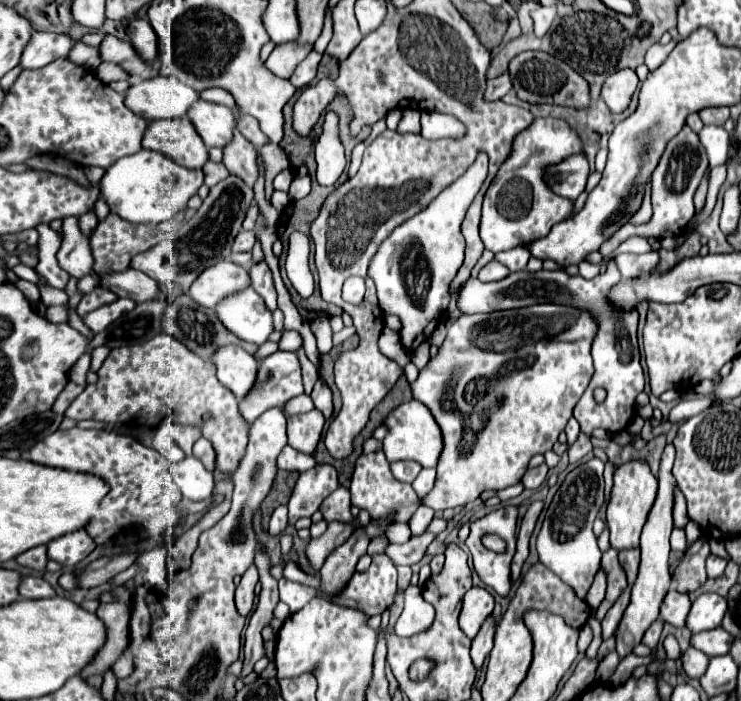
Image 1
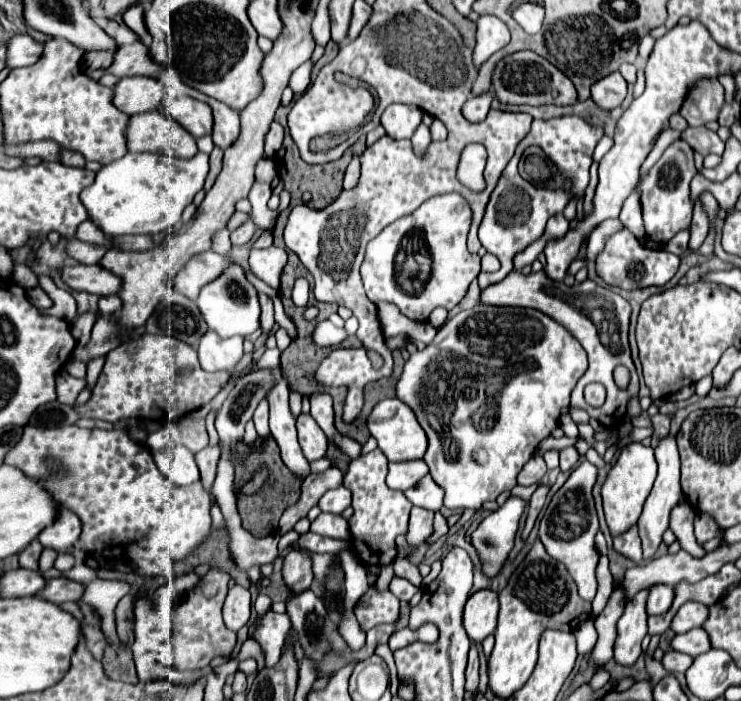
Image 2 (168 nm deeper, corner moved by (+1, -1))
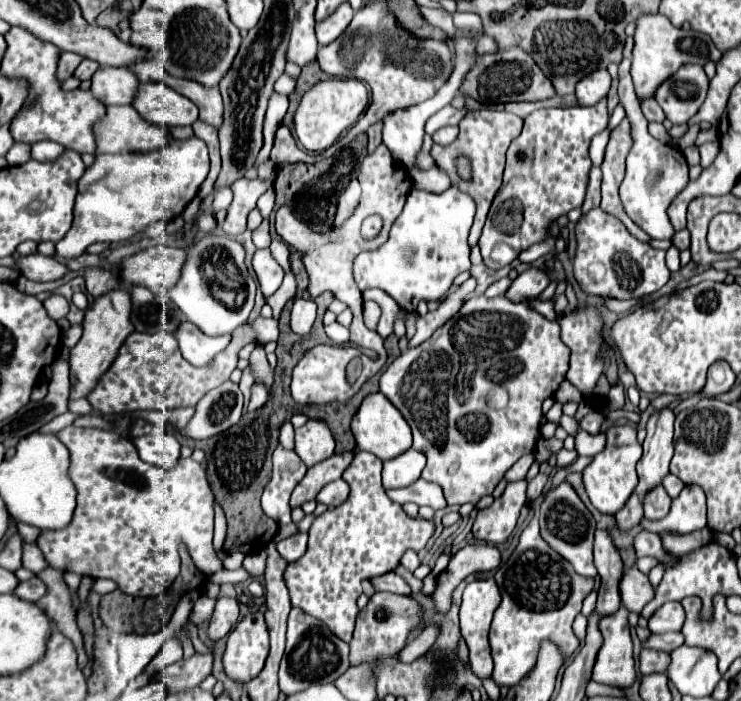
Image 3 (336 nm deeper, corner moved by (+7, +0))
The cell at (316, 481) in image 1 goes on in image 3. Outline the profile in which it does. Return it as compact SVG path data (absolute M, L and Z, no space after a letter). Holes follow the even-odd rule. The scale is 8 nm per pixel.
M343 451L343 453L335 453L333 457L313 465L305 477L301 479L301 483L295 487L293 495L291 495L291 507L299 507L305 501L311 501L317 497L317 493L331 481L339 479L343 475L343 471L351 465L355 453L353 451Z

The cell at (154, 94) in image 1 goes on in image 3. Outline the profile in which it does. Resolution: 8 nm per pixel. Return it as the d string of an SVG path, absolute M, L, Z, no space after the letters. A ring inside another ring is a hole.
M101 67L91 77L91 93L103 105L129 105L135 99L139 79L127 67Z

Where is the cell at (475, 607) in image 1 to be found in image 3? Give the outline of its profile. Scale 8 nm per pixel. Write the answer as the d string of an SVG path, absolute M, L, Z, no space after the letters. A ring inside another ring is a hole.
M477 579L477 581L469 583L463 591L463 603L461 603L461 611L459 611L461 635L465 637L465 641L469 645L471 671L479 679L489 679L491 671L493 671L493 659L491 659L491 649L489 649L489 625L493 619L493 611L499 607L499 601L501 601L499 587L493 579Z

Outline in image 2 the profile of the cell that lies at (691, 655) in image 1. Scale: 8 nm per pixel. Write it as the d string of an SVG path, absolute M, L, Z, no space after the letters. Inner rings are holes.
M669 650L669 652L663 656L663 666L665 666L671 674L685 672L691 664L693 664L693 658L687 656L687 654L681 654L681 652L677 652L677 650Z

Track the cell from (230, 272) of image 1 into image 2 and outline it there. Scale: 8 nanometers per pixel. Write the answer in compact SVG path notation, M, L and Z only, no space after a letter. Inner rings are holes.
M213 250L193 256L189 264L175 276L175 290L181 292L183 296L189 296L189 300L197 300L201 286L205 286L205 282L213 282L213 278L219 278L225 266L229 266L229 258Z

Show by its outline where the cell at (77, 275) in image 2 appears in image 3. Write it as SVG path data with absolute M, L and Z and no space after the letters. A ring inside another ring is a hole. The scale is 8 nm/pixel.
M39 253L19 257L15 261L15 269L31 281L53 281L53 279L59 279L67 273L63 263L59 263L53 257L39 255Z

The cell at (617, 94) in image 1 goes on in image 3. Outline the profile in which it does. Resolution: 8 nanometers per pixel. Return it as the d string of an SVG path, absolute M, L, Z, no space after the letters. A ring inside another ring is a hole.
M597 69L595 73L589 73L587 77L583 77L583 81L579 81L575 95L577 95L577 103L579 105L595 105L601 97L607 95L611 85L611 77L607 73L607 69Z

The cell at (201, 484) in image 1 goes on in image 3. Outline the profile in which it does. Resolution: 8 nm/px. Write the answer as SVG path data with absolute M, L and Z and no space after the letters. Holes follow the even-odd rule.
M171 433L135 437L133 445L145 463L153 463L165 469L175 465L175 461L179 459L179 449L181 449L177 437Z

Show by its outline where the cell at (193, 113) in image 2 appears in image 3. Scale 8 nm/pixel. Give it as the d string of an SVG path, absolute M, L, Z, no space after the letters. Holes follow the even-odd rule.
M141 83L133 107L145 121L159 127L193 125L197 121L197 107L165 83Z

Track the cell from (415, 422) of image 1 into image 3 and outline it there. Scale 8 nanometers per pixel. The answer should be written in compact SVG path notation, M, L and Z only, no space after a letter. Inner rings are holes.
M371 393L363 399L357 413L353 415L351 431L357 441L357 449L373 453L381 461L387 461L387 459L393 459L393 457L405 453L413 441L407 421L399 413L399 409L395 409L395 405L391 405L391 401L387 401L387 397L383 397L383 393Z

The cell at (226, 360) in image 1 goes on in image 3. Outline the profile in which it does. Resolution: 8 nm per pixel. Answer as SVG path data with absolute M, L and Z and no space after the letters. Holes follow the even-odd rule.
M183 321L183 325L179 325L179 329L175 331L175 339L179 343L181 355L189 363L201 367L207 365L217 353L221 353L229 345L231 335L209 337L199 327L191 325L189 321Z

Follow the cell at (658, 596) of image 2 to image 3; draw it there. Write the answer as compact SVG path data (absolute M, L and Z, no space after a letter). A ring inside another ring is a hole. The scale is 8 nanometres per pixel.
M629 567L623 571L623 577L619 581L619 595L623 607L633 613L641 613L641 609L653 599L655 591L647 575L643 575L637 567Z

